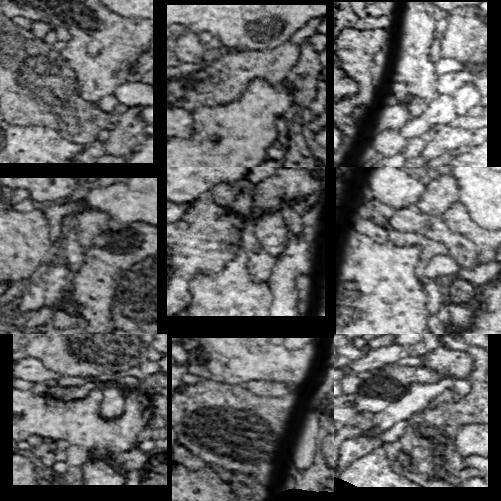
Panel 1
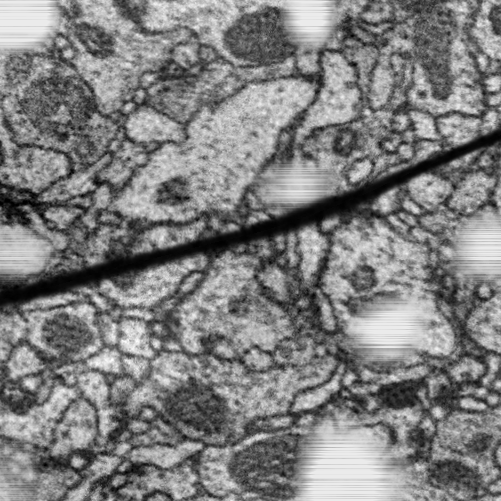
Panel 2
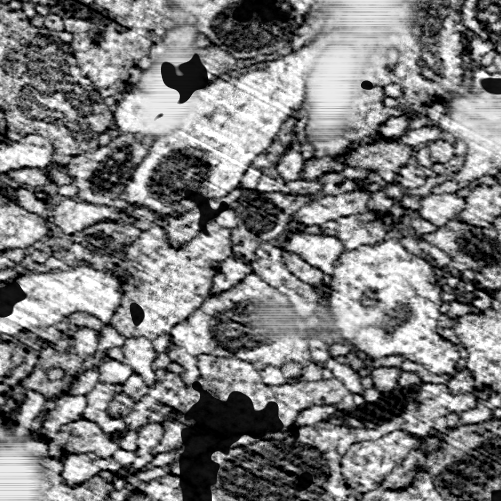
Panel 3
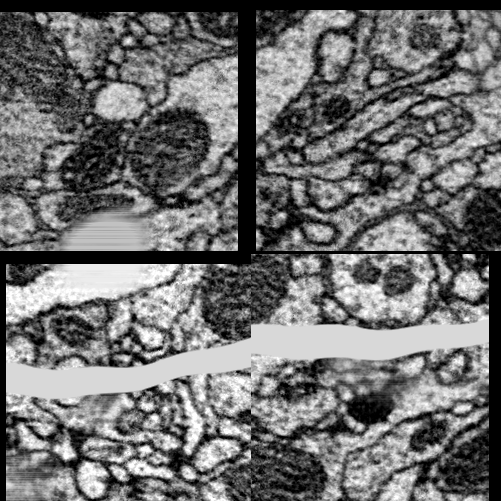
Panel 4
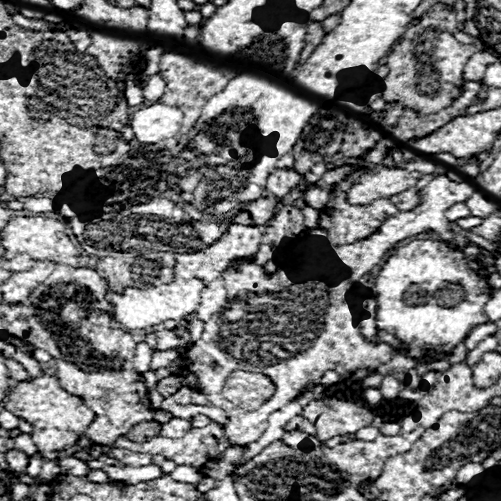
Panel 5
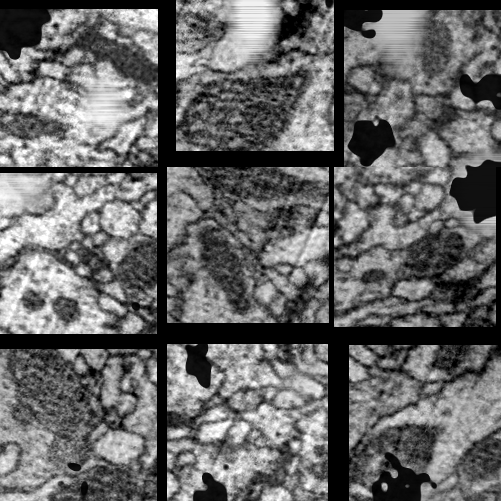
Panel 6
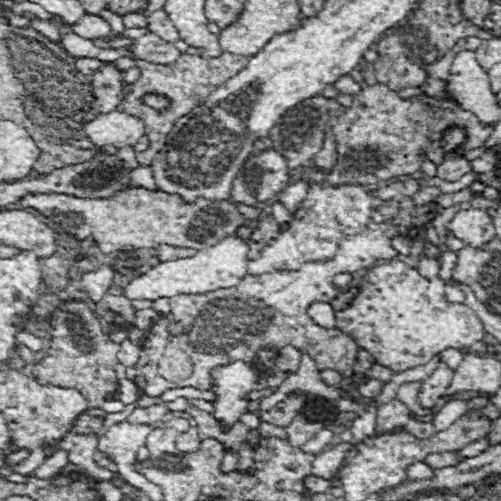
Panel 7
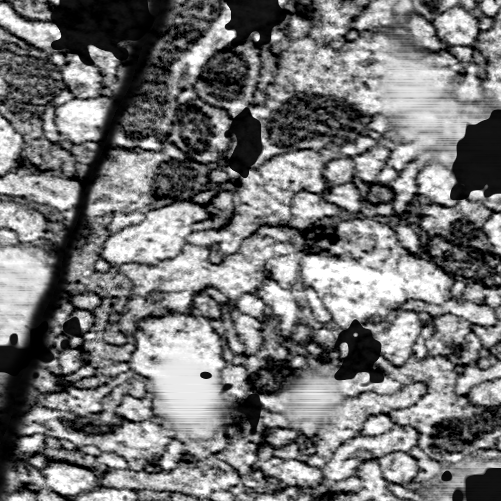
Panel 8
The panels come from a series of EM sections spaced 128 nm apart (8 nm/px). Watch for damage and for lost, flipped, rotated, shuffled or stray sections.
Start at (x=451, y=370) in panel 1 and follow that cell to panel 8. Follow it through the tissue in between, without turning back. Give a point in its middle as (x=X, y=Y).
(x=396, y=344)

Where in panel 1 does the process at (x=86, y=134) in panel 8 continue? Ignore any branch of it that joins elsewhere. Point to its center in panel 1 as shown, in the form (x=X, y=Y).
(x=176, y=123)

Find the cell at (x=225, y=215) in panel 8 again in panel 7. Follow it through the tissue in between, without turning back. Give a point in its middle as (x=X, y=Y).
(x=267, y=232)

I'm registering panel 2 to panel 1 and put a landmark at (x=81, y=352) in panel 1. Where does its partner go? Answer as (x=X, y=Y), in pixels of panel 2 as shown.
(x=49, y=350)

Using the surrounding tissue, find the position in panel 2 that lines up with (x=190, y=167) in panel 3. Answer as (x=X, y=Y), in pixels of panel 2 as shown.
(x=193, y=176)

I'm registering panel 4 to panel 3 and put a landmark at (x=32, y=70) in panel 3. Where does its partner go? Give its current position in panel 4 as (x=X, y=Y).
(x=13, y=58)

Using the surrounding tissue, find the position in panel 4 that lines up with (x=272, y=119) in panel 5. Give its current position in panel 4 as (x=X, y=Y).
(x=230, y=105)

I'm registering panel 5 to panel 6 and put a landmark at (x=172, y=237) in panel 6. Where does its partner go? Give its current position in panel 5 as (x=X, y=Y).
(x=46, y=302)

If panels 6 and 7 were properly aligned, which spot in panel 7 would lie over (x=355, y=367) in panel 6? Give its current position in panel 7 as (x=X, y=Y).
(x=163, y=48)

